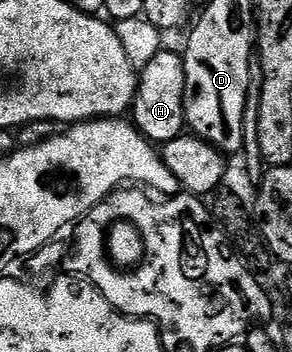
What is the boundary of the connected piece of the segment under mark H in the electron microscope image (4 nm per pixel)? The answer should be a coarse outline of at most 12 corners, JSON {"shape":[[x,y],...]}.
{"shape":[[162,50],[141,70],[133,122],[152,143],[180,139],[185,61]]}

